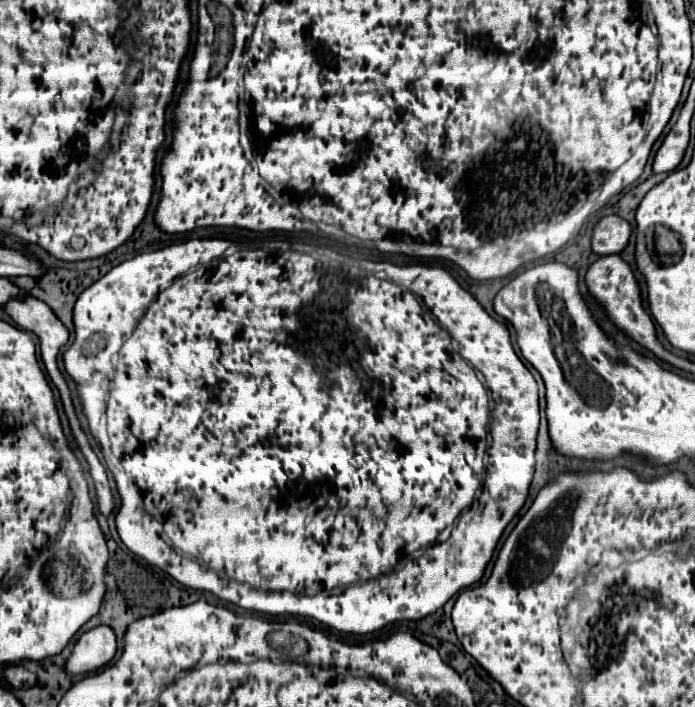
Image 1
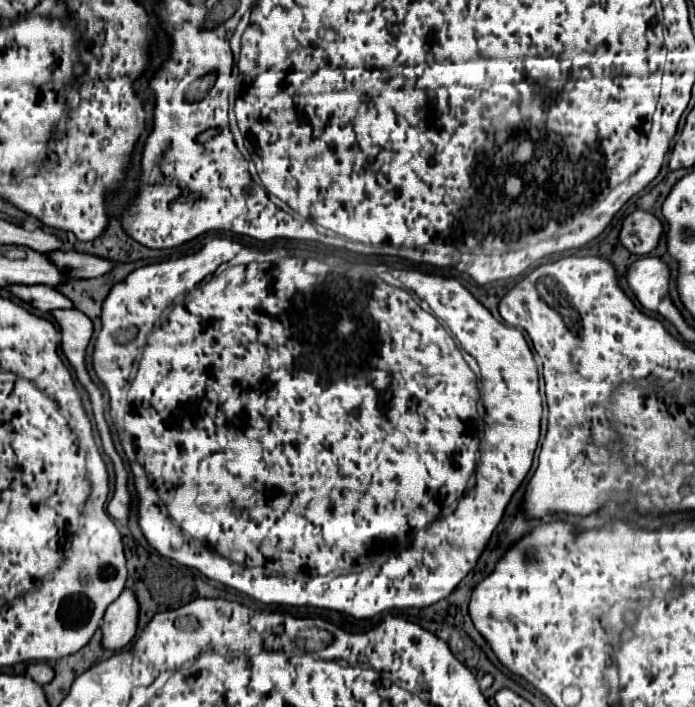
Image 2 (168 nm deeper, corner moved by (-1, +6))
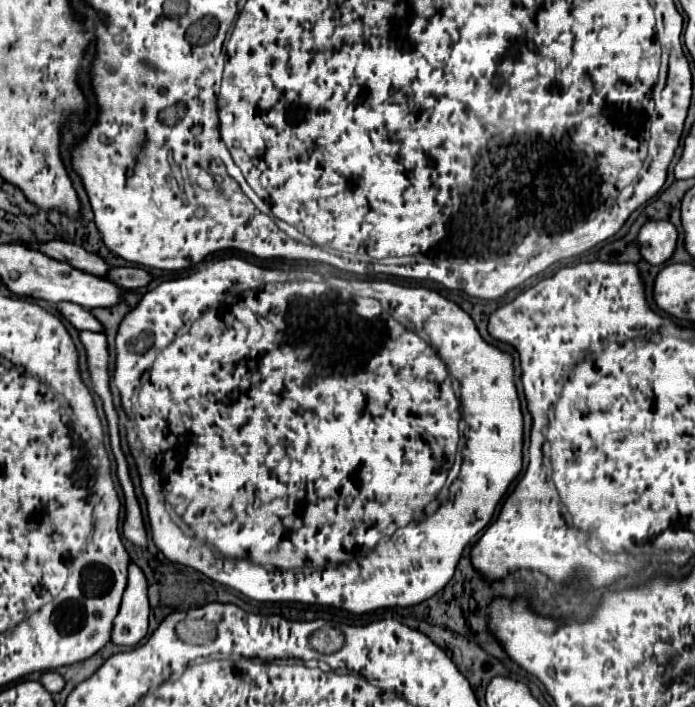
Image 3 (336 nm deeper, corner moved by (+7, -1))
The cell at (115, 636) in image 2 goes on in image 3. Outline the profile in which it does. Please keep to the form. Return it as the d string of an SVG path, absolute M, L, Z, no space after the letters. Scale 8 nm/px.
M132 562L128 568L128 588L112 630L112 642L118 646L136 646L148 632L150 604L146 596L146 576L142 568Z

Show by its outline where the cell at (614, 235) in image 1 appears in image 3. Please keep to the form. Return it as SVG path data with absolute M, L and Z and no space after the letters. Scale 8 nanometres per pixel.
M668 220L646 222L638 236L640 254L650 264L664 264L672 258L678 244L678 230Z

